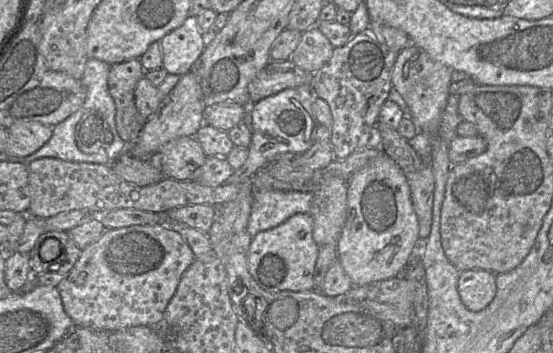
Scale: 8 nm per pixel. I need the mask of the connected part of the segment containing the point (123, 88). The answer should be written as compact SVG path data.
M130 59L111 65L108 88L116 107L116 127L120 137L132 144L139 136L146 120L135 106L134 91L141 77L145 76L139 59Z

